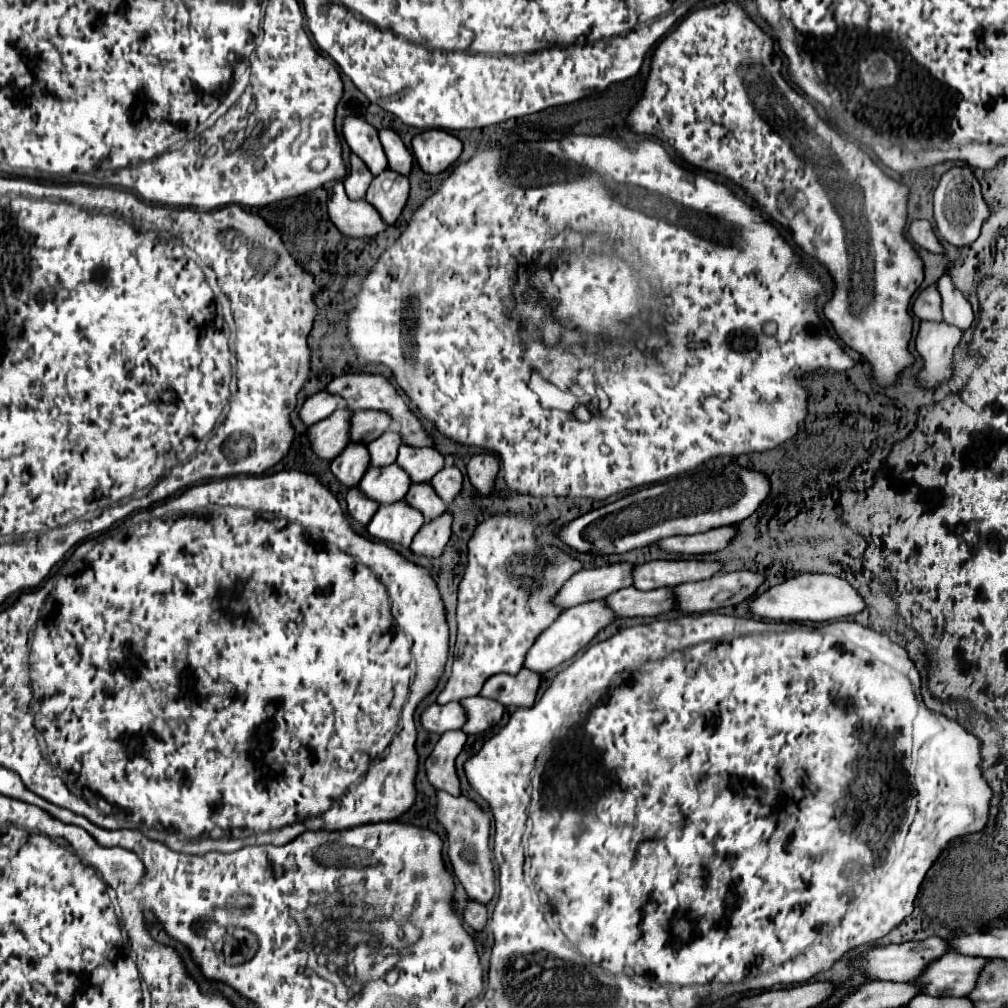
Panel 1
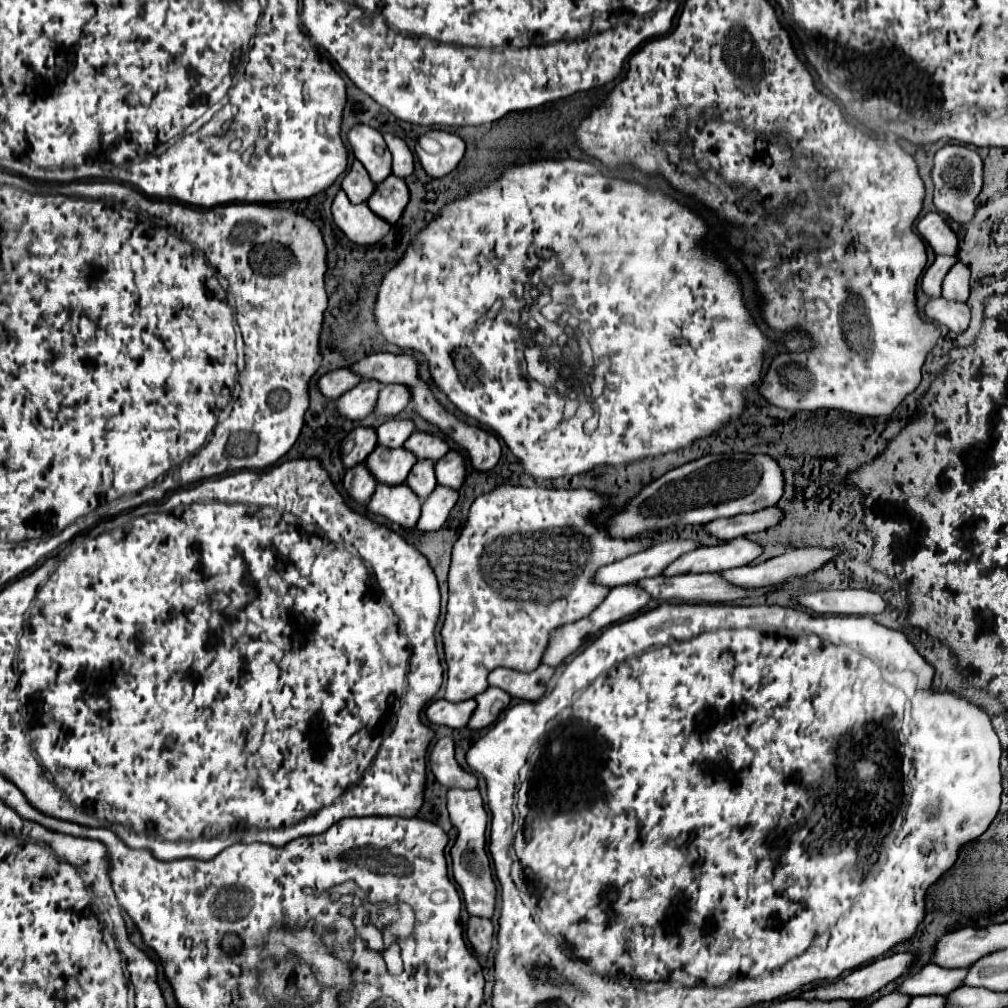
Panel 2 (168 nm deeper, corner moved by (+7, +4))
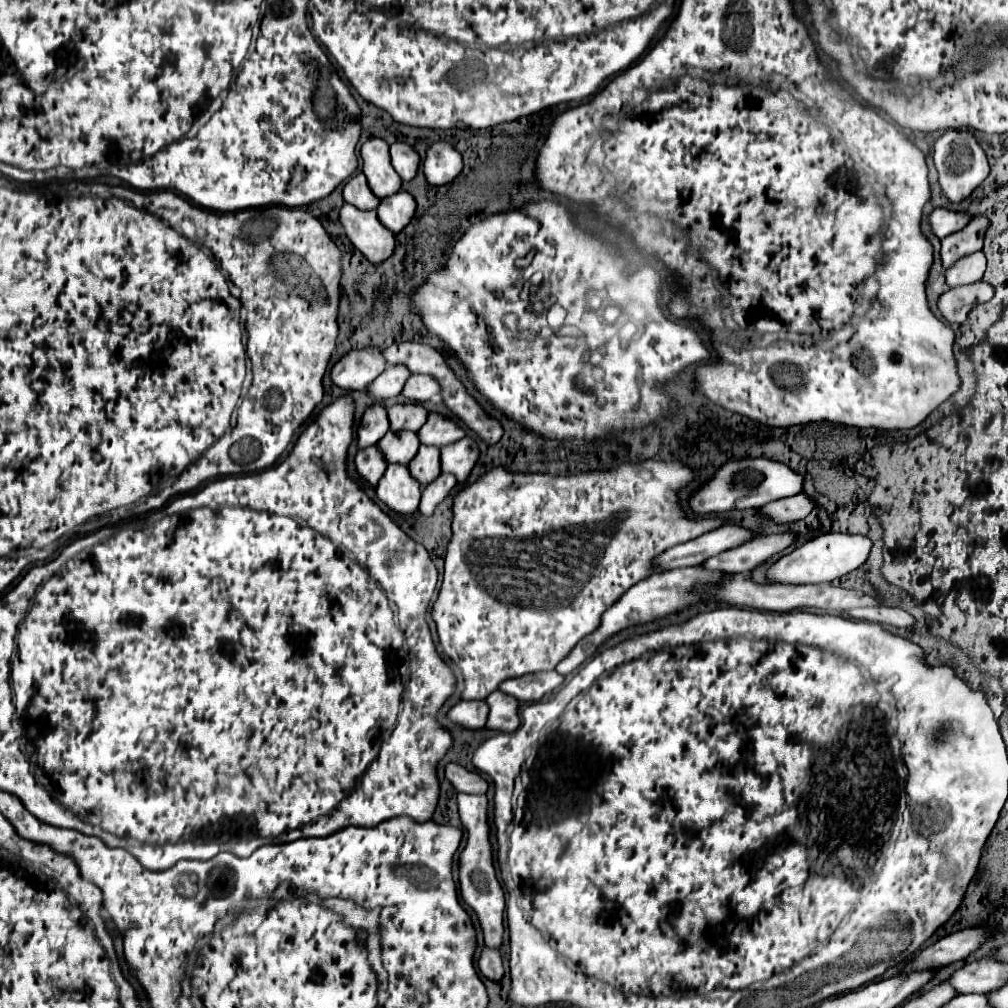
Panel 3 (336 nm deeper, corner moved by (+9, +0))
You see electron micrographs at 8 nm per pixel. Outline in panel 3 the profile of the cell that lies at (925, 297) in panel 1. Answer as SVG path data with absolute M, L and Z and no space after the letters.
M977 217L973 221L969 221L969 225L953 235L949 235L949 239L941 241L941 263L943 269L947 271L953 263L957 263L957 259L971 255L973 251L979 251L983 247L983 233L987 229L987 219L985 217Z

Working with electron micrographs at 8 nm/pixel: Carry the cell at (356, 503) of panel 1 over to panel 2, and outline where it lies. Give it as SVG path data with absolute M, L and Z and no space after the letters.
M357 463L355 467L349 467L347 473L345 473L345 479L343 479L345 491L347 491L357 503L369 501L377 485L379 485L379 481L375 479L375 475L371 475L371 471L367 469L365 463Z

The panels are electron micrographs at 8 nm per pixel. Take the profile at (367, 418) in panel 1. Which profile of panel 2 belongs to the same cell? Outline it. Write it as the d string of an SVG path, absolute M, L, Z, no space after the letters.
M389 383L381 389L379 393L379 401L375 407L377 415L387 415L387 417L395 417L399 415L411 401L411 391L407 385L401 383Z

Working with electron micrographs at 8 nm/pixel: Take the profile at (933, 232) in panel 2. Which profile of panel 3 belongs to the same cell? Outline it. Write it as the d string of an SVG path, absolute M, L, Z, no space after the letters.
M933 209L933 213L929 215L931 231L939 239L945 239L947 235L961 231L967 223L969 223L969 215L955 213L955 211L949 211L949 209Z

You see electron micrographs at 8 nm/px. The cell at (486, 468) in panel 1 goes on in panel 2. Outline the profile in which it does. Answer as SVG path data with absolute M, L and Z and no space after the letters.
M507 483L497 485L493 491L483 493L473 501L461 535L453 545L449 567L449 603L441 629L445 661L449 667L447 701L465 701L483 693L489 687L487 675L497 667L509 667L523 673L539 667L551 633L587 617L603 597L609 595L609 587L593 583L591 577L595 571L653 545L653 539L649 537L615 539L595 521L589 521L605 507L609 507L609 497L585 487L547 489L539 485L523 487Z

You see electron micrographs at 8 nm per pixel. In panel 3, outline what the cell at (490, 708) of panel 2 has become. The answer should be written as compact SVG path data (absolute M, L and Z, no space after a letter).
M493 691L485 701L489 705L489 717L485 723L487 729L513 731L519 725L519 715L517 715L519 701L515 697L501 691Z

